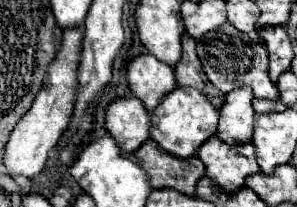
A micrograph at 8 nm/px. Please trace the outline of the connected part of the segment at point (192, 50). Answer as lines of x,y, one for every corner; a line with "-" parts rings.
188,34
182,36
182,60
174,66
174,74
176,74
176,82
182,88
196,88
200,90
216,108
222,108
224,104
224,94
220,90
216,90
212,86
212,82
208,82
202,66
200,66
200,58
196,54
196,40

